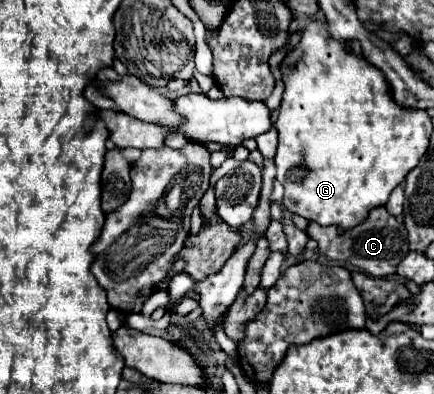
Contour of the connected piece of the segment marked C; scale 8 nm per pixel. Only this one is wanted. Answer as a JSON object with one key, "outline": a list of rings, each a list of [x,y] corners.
{"outline":[[[385,207],[373,209],[363,223],[359,223],[357,227],[347,229],[343,233],[339,233],[339,227],[335,227],[335,225],[323,227],[323,225],[317,225],[315,221],[309,221],[307,233],[309,233],[309,237],[313,237],[317,241],[319,251],[325,257],[349,263],[349,265],[357,267],[359,271],[373,275],[373,277],[393,275],[401,257],[405,257],[409,253],[409,239],[405,233],[405,225],[399,223]]]}

